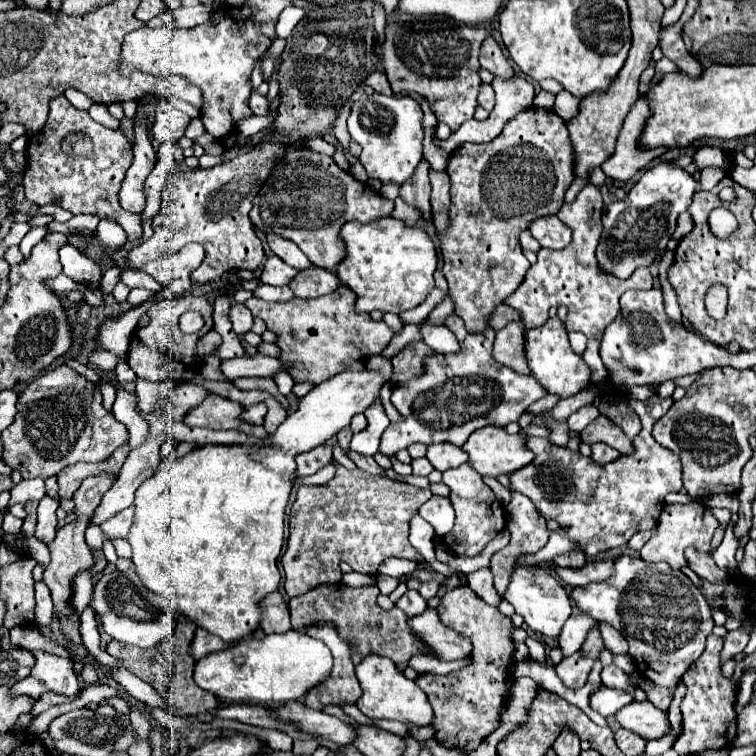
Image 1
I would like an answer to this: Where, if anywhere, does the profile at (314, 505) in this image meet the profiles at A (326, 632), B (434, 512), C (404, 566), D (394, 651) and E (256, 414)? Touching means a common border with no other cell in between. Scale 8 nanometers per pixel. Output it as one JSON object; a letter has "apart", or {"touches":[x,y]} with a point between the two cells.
{"A":"apart","B":{"touches":[423,502]},"C":{"touches":[395,557]},"D":{"touches":[314,588]},"E":"apart"}

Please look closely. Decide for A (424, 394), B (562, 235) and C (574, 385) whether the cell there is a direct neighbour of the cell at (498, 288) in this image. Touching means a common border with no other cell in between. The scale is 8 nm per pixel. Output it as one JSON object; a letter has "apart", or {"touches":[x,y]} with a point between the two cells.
{"A":{"touches":[479,333]},"B":{"touches":[540,217]},"C":"apart"}

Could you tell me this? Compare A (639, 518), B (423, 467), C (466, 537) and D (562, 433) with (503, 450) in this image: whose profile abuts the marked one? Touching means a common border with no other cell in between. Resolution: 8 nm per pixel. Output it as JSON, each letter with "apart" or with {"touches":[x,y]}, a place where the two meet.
{"A":{"touches":[530,461]},"B":"apart","C":{"touches":[474,469]},"D":"apart"}

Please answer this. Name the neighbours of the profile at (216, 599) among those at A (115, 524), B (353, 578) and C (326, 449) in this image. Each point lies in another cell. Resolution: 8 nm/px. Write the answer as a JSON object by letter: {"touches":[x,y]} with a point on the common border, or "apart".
{"A":{"touches":[132,520]},"B":"apart","C":{"touches":[304,451]}}

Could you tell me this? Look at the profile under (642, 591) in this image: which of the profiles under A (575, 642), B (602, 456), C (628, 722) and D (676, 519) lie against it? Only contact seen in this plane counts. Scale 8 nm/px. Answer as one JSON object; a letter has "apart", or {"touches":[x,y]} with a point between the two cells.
{"A":{"touches":[587,614]},"B":"apart","C":{"touches":[656,706]},"D":{"touches":[657,562]}}

